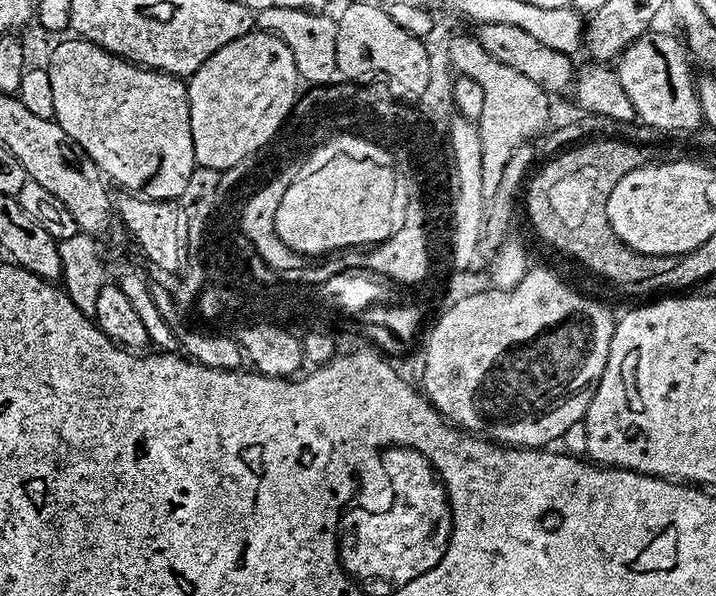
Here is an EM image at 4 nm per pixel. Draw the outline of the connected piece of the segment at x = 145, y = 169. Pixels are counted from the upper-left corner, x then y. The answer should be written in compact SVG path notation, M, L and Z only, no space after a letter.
M79 38L61 39L60 45L50 56L48 73L50 74L50 87L54 93L54 119L57 124L82 146L82 150L93 162L100 167L101 173L113 185L127 190L132 194L139 194L150 200L174 200L179 201L182 190L186 190L186 182L190 182L191 172L197 168L196 155L194 154L194 138L190 130L190 102L188 101L188 86L181 77L172 76L168 72L155 72L152 68L141 68L138 64L132 64L129 60L124 60L120 56L115 56L113 52L107 52L105 48L99 48L96 44L91 44L89 40Z

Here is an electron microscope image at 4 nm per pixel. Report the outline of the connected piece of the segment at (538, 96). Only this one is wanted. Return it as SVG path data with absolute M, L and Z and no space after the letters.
M475 35L460 36L448 48L448 56L459 75L474 78L478 86L486 94L486 106L482 106L482 114L478 121L481 136L482 154L482 186L485 193L490 194L498 186L502 170L506 162L518 146L529 143L544 128L548 120L549 93L540 86L516 73L507 66L499 64L476 41Z

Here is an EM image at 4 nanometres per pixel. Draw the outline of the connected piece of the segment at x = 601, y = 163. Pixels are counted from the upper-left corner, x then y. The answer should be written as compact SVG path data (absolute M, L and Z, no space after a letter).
M592 138L561 151L536 177L527 181L528 220L548 244L585 264L596 276L624 286L624 244L614 234L606 214L610 190L632 168L649 163L644 148L621 138Z

